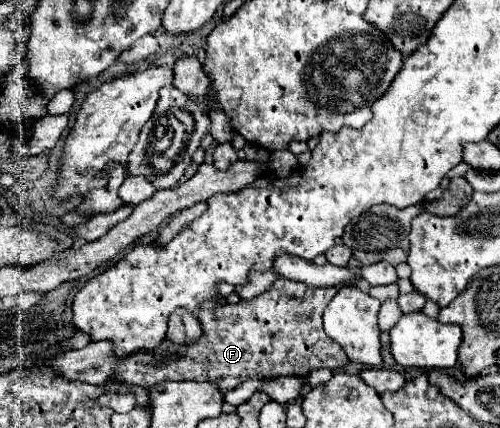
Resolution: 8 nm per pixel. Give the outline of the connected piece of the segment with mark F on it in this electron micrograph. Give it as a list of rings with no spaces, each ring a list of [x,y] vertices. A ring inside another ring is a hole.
[[[287,278],[275,280],[269,290],[259,294],[253,300],[241,300],[237,304],[225,304],[217,308],[207,308],[199,310],[197,318],[201,322],[203,334],[199,340],[189,342],[189,344],[175,344],[169,340],[163,340],[155,350],[141,350],[139,354],[131,354],[131,358],[123,358],[123,362],[115,362],[111,358],[111,342],[99,340],[91,342],[83,350],[69,350],[63,354],[55,354],[49,362],[43,362],[55,370],[61,372],[63,378],[69,380],[81,380],[87,384],[103,384],[107,378],[123,378],[123,382],[139,384],[139,386],[155,386],[165,380],[195,380],[195,382],[217,382],[221,392],[229,392],[235,386],[239,386],[245,380],[251,378],[279,378],[279,376],[301,376],[305,378],[311,370],[317,368],[341,368],[349,362],[347,354],[343,354],[343,348],[337,342],[331,342],[327,334],[323,332],[323,310],[335,296],[337,288],[327,286],[327,288],[315,288],[307,286],[301,282],[291,282]]]

